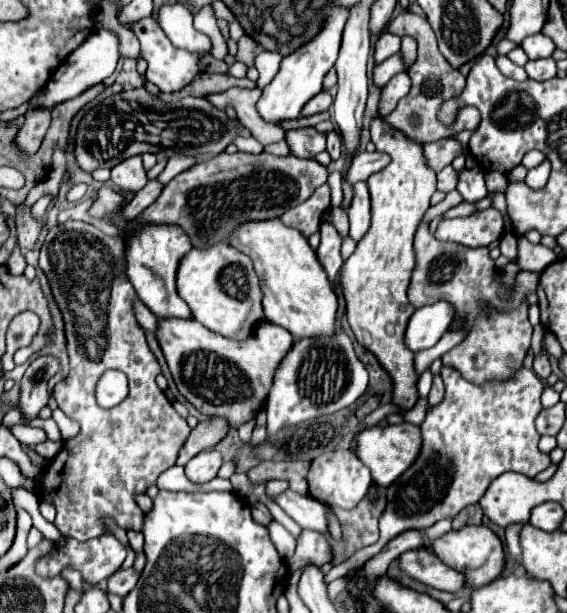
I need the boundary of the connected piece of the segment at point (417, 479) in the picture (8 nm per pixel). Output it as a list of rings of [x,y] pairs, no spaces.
[[[443,367],[441,377],[445,383],[445,399],[427,411],[427,417],[421,425],[423,433],[423,449],[415,463],[395,481],[391,487],[387,487],[387,509],[379,519],[379,529],[381,537],[370,546],[356,551],[345,561],[335,565],[328,573],[325,574],[325,583],[327,585],[344,575],[351,569],[354,569],[376,554],[378,554],[395,535],[407,531],[407,529],[427,529],[439,519],[453,519],[463,507],[477,503],[479,497],[485,493],[487,485],[499,477],[505,471],[517,471],[527,477],[535,477],[543,469],[551,465],[549,455],[541,453],[537,449],[539,443],[539,433],[535,431],[535,417],[539,415],[541,407],[541,393],[545,389],[543,381],[531,371],[531,369],[521,369],[517,377],[511,377],[507,381],[493,381],[485,385],[473,385],[465,381],[459,371],[453,367]]]

